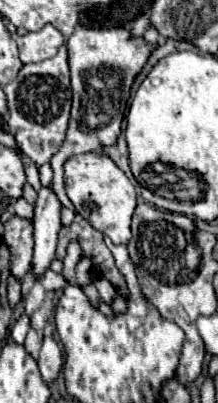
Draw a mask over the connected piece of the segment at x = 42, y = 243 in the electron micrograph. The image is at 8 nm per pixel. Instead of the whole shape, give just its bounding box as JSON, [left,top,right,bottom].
[32,187,62,281]

